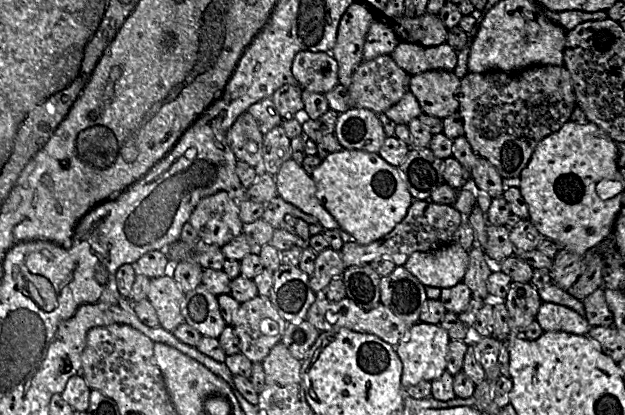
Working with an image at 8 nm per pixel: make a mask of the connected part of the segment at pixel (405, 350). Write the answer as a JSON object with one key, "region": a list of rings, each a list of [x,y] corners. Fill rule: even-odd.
{"region":[[[418,322],[412,325],[399,344],[395,347],[402,363],[402,398],[408,387],[420,381],[438,379],[446,370],[446,355],[451,341],[447,331],[440,324]]]}

